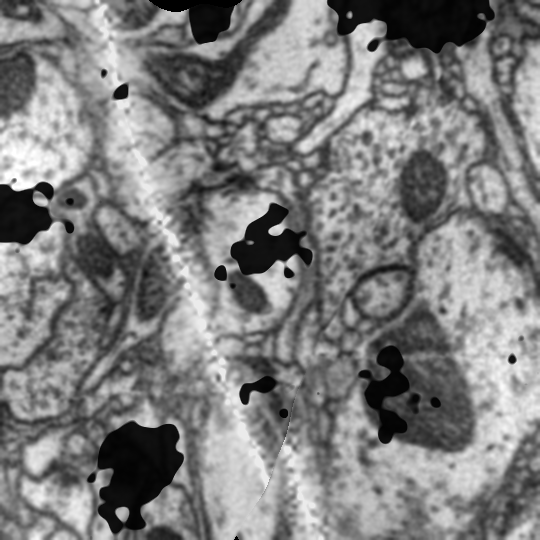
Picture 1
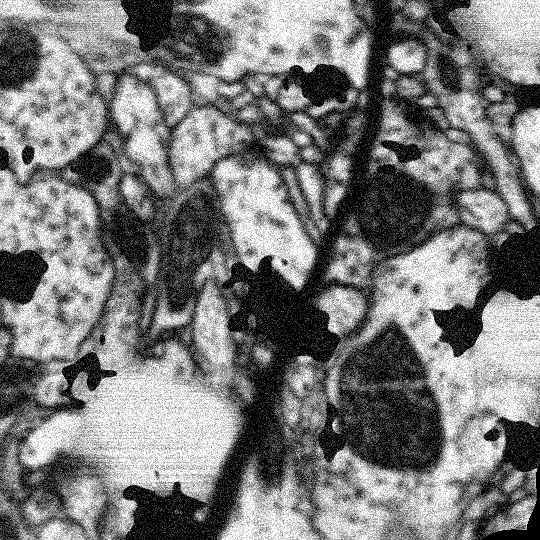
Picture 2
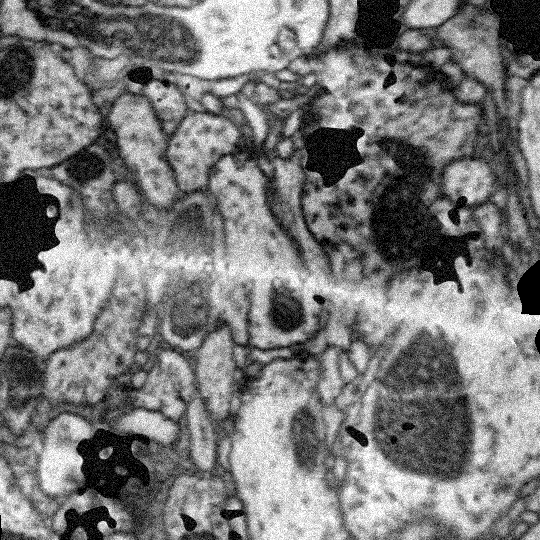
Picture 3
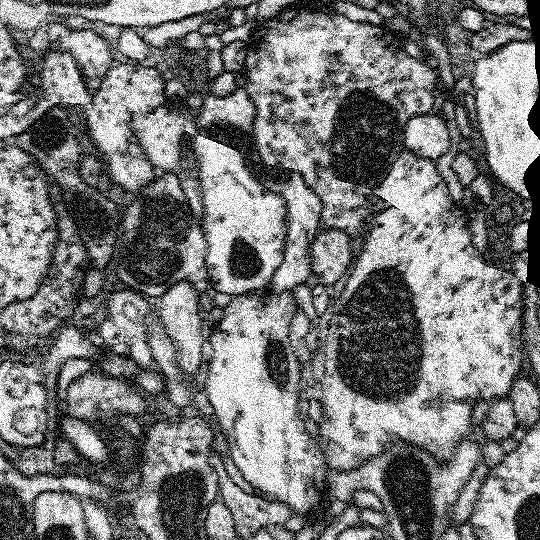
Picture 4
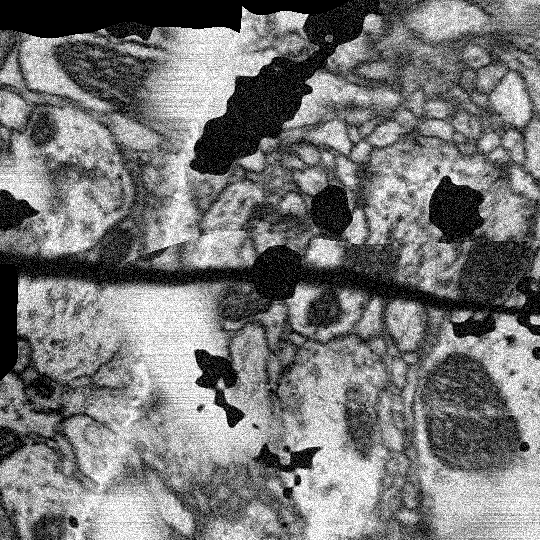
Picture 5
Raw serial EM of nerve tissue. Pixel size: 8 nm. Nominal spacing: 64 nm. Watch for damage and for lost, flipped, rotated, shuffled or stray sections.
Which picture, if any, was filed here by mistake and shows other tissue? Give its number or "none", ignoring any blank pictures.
none

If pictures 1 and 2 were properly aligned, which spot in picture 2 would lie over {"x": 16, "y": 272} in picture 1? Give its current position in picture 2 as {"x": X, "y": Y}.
{"x": 58, "y": 254}

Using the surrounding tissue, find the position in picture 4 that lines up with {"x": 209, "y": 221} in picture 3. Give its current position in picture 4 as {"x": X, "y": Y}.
{"x": 181, "y": 187}

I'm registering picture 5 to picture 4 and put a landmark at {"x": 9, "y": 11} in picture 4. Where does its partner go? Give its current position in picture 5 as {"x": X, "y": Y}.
{"x": 122, "y": 127}

